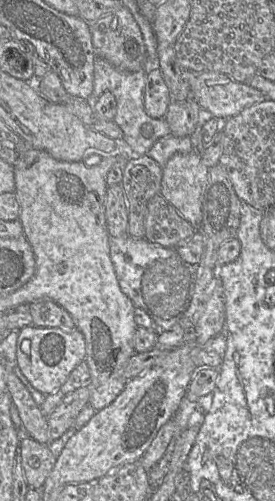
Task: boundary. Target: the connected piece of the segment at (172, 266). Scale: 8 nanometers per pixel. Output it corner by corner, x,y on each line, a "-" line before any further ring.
129,234
121,237
110,236
109,248
121,290
136,307
141,308
151,317
155,329
193,330
192,316
208,297
205,289
195,292
198,265
184,261
175,249
154,244
146,238
133,238

